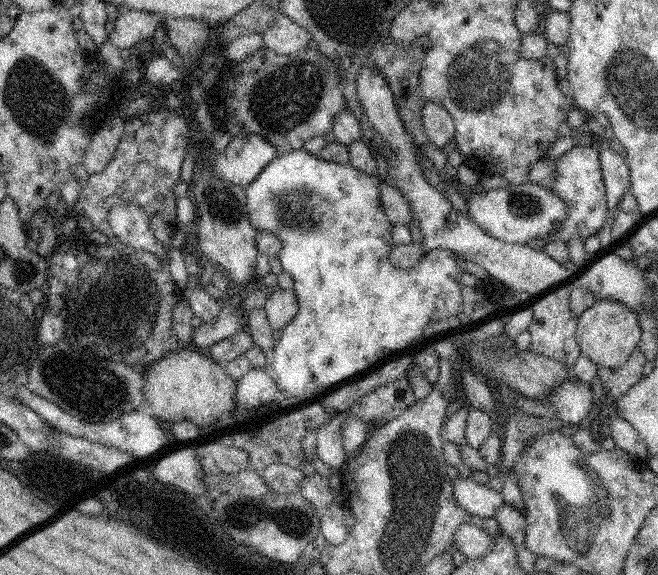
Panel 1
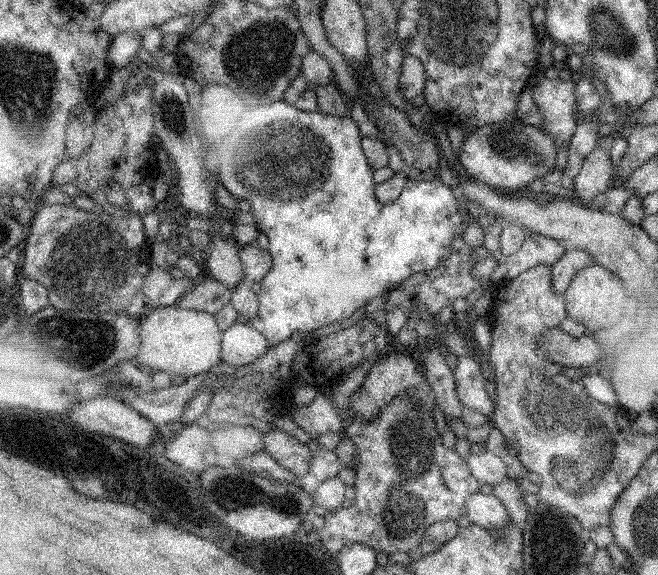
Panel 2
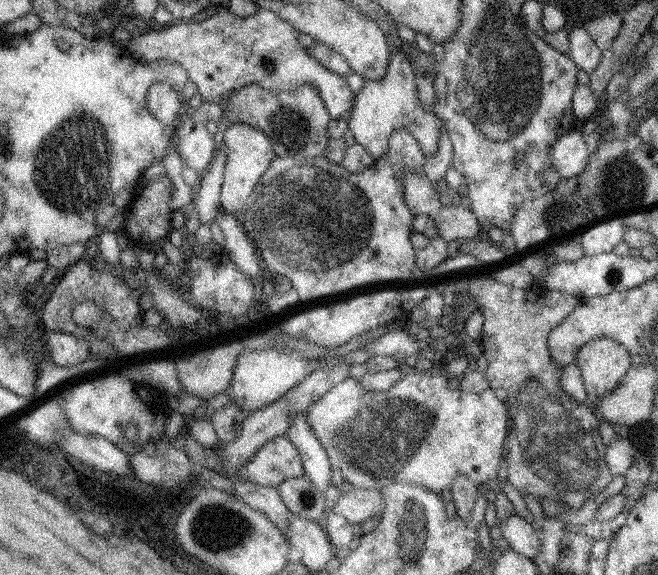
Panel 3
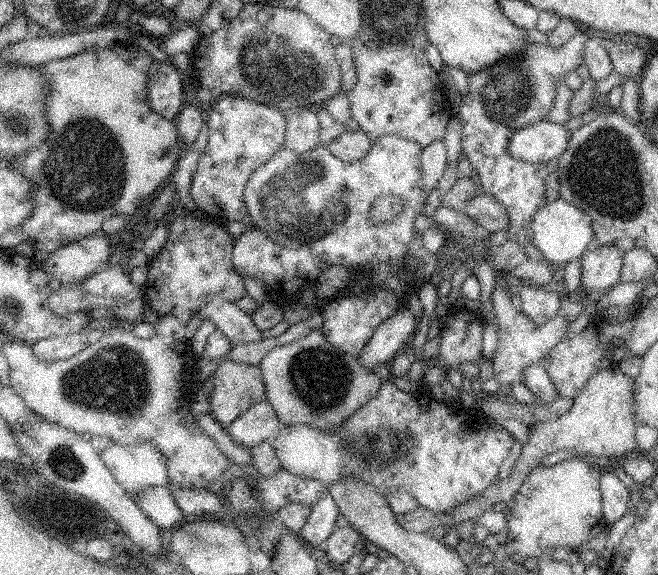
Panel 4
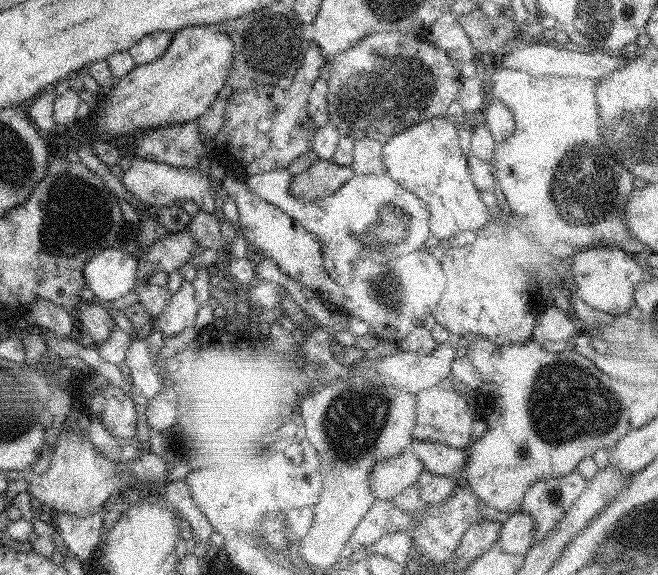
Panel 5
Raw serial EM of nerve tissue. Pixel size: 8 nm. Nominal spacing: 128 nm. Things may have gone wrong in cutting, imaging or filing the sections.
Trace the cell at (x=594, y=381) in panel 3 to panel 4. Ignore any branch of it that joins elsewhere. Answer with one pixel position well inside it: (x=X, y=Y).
(x=601, y=423)

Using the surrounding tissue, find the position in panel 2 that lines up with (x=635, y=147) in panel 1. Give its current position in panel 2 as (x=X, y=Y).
(x=603, y=77)

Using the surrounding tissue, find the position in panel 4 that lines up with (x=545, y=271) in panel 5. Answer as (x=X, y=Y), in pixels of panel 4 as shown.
(x=133, y=252)

